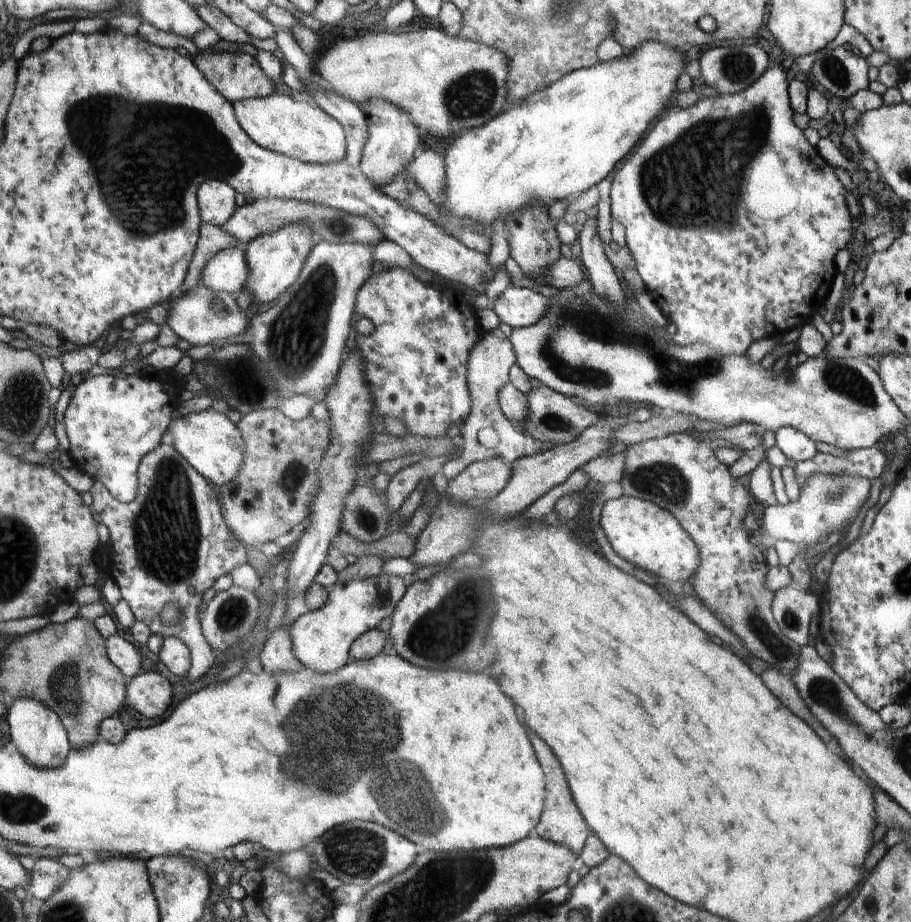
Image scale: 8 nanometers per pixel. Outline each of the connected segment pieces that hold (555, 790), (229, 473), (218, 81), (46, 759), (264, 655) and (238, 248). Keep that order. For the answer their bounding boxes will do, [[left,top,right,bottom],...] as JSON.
[[532,734,590,855],[171,408,244,488],[194,50,274,102],[8,698,73,770],[260,626,304,674],[202,242,248,295]]

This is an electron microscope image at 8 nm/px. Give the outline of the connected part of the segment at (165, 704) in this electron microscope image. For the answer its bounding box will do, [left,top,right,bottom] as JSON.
[128,671,174,717]

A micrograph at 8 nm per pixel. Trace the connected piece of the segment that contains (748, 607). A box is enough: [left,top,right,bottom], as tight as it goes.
[619,434,803,676]

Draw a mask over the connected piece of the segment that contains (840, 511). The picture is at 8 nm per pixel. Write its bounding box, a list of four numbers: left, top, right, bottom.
[756,474,872,549]

